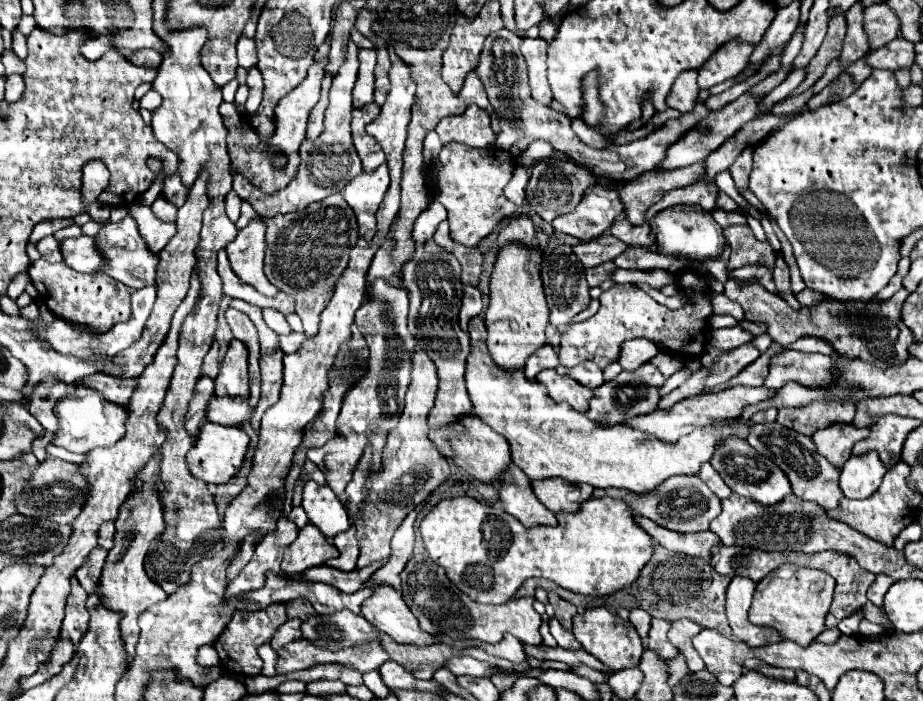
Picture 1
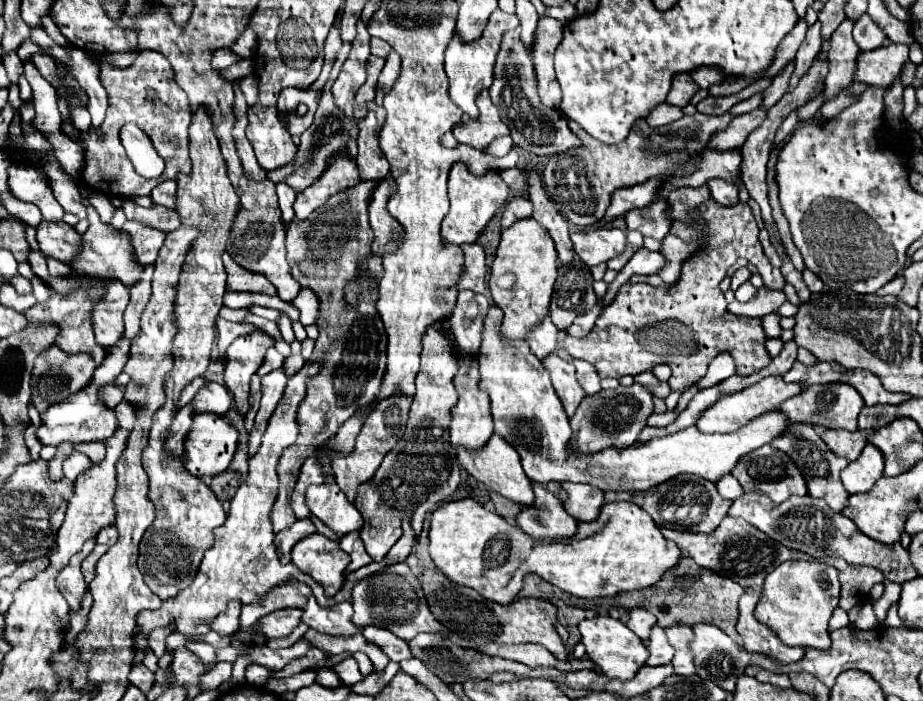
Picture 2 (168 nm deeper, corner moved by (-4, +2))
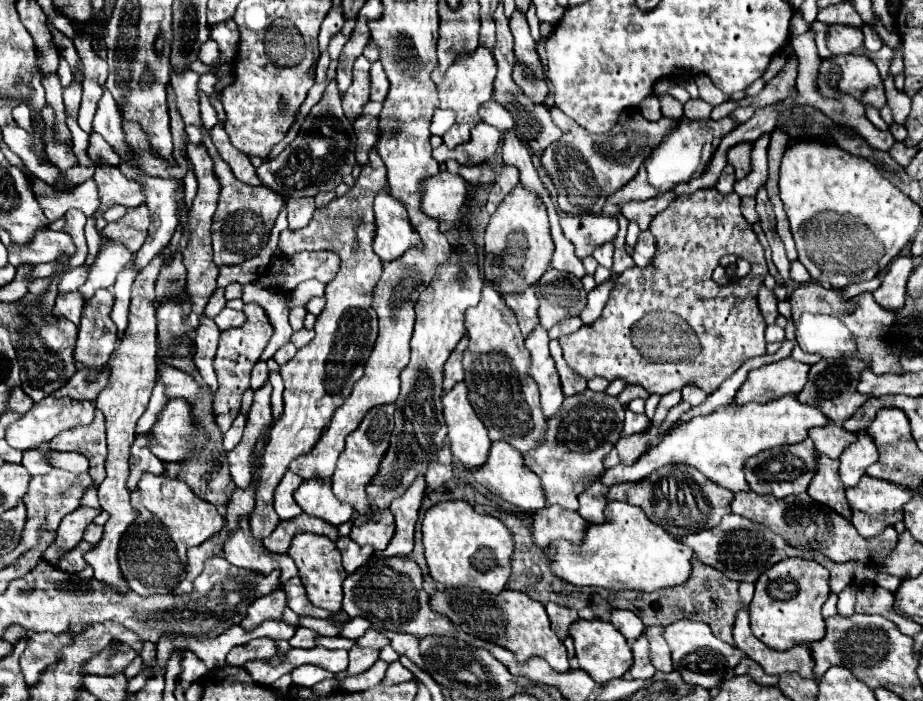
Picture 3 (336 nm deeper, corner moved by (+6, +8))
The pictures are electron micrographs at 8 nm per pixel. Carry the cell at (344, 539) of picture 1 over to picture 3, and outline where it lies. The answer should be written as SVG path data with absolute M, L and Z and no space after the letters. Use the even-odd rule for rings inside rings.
M340 536L336 542L340 554L342 554L342 566L344 570L350 574L356 568L360 568L362 564L366 564L374 552L374 548L368 546L358 546L354 540L350 540L348 536Z

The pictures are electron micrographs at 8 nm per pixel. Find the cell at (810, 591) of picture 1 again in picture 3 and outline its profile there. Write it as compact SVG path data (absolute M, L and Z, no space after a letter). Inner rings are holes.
M784 558L784 560L776 562L772 568L768 568L756 580L756 592L754 592L754 598L748 606L750 608L750 626L752 626L754 636L774 650L788 650L796 644L810 644L810 642L820 640L826 632L824 618L822 618L820 610L830 594L828 580L830 580L830 574L822 564L812 562L812 560L804 560L804 558Z

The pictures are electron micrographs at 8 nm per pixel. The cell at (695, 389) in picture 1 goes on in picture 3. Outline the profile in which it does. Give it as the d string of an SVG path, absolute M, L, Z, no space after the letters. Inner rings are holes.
M626 412L626 420L624 420L624 436L642 432L650 426L650 420L646 414L634 414L634 412Z

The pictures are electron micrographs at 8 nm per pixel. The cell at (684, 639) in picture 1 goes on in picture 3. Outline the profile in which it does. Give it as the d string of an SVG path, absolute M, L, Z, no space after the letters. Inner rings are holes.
M648 626L646 636L650 640L650 660L656 666L656 670L662 672L672 672L672 658L670 658L670 648L664 640L664 626Z

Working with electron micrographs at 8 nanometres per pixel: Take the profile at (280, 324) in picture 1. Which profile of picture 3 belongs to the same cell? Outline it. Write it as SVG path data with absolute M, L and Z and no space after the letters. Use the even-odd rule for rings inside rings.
M292 308L290 310L290 326L292 326L294 332L298 332L298 330L304 328L304 316L306 316L304 308Z

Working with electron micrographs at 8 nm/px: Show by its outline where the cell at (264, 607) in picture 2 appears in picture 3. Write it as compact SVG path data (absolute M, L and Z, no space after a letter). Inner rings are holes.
M244 520L244 524L240 524L240 528L228 538L228 544L224 544L224 558L234 566L262 576L278 570L280 586L284 586L284 582L288 582L292 576L298 576L298 568L292 558L288 558L286 554L276 556L268 552L262 542L252 536L248 520Z

